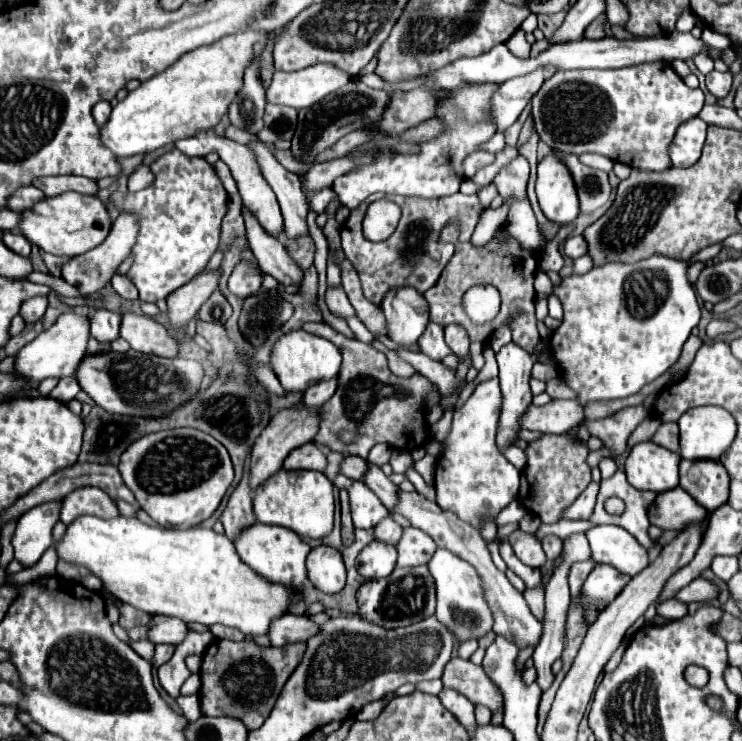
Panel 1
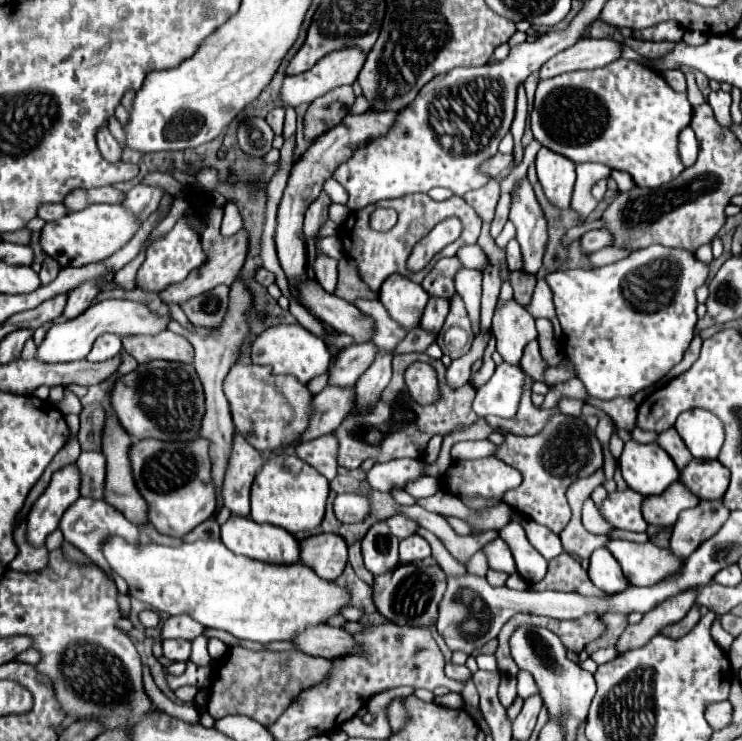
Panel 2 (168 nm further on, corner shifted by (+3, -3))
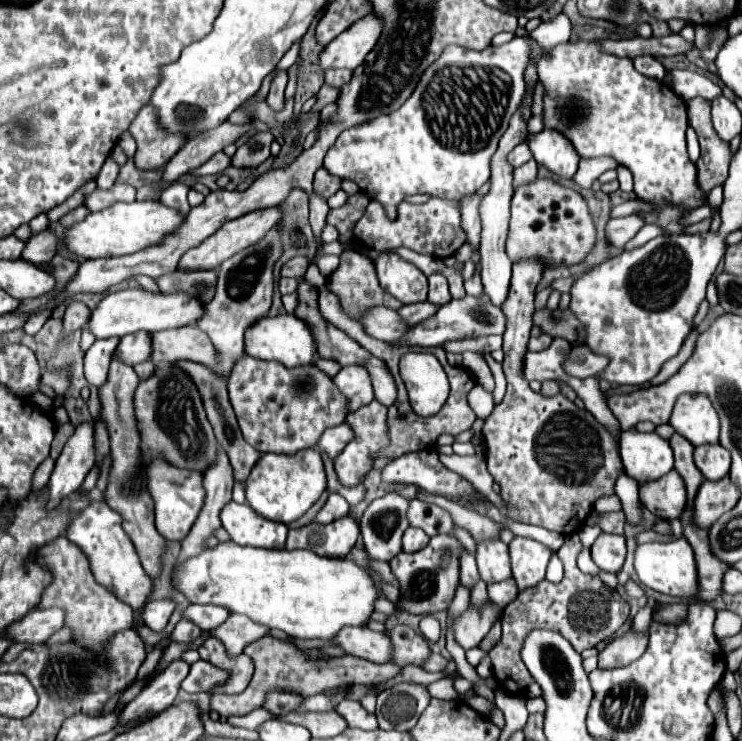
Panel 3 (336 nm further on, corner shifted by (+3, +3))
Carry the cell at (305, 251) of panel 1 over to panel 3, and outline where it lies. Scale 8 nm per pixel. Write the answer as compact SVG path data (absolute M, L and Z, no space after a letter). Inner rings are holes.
M323 167L317 169L315 173L315 181L313 181L313 193L323 197L323 199L329 199L331 195L335 195L337 191L341 189L341 181L335 177L335 175L329 175Z

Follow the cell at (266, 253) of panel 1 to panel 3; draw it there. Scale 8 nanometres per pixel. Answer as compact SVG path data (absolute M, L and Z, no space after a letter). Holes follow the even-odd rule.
M373 307L373 309L369 309L367 313L361 315L359 323L363 325L367 335L371 335L375 339L381 339L385 343L401 339L401 335L405 335L405 331L409 329L399 319L399 315L393 309L387 309L387 307Z

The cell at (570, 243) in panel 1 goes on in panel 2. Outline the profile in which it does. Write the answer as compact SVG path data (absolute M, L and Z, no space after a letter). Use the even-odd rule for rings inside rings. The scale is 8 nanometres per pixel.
M599 229L599 231L589 231L581 237L581 247L585 253L593 253L599 251L603 247L613 245L613 235L607 229Z

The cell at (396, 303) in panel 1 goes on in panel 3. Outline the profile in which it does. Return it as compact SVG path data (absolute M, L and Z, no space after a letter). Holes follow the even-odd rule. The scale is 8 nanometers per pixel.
M381 255L375 267L381 287L403 305L427 299L427 277L413 263L397 255Z

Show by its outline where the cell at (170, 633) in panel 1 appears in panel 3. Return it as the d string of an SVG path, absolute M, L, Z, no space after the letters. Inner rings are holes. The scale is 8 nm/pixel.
M189 605L183 613L183 619L193 621L201 631L211 631L227 619L227 611L217 605Z

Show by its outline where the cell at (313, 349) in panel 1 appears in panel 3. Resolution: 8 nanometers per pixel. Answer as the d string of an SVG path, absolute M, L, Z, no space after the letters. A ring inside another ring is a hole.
M277 315L277 317L261 317L247 333L245 333L245 353L263 359L263 361L279 361L285 367L301 367L311 365L317 359L317 349L313 335L305 321L295 315Z

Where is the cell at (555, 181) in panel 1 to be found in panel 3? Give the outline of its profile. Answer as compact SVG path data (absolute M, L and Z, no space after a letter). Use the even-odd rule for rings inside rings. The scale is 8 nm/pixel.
M543 129L541 133L529 137L527 143L539 165L547 167L553 175L573 179L581 157L561 133L553 129Z

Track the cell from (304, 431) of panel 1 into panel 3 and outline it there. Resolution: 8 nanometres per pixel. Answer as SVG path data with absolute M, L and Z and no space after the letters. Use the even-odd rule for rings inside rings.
M357 365L343 367L333 377L333 383L347 397L349 411L357 411L361 405L367 405L373 399L371 379L369 379L369 373L363 367L357 367Z

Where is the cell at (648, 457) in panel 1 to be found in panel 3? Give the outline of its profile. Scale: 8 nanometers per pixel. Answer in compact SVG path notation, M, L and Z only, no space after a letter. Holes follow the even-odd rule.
M623 431L619 437L619 455L625 473L639 483L655 481L673 469L673 451L669 441L657 433Z

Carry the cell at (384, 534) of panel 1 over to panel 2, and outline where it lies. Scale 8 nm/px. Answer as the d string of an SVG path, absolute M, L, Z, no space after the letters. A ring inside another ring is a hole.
M397 513L397 515L389 517L387 523L389 523L393 535L397 535L399 539L405 539L405 537L417 533L417 529L419 529L417 521L411 519L411 517L407 517L407 515L403 515L403 513Z

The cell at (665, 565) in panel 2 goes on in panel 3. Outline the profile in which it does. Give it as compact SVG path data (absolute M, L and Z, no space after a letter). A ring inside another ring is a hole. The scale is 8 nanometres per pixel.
M685 537L669 543L643 543L635 549L635 571L639 581L663 595L691 599L697 593L697 569L693 549Z

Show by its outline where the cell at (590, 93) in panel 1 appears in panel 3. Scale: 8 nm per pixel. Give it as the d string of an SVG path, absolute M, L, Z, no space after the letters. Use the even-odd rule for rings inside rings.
M577 41L577 43L563 43L563 45L557 45L555 49L551 49L549 53L541 53L539 47L533 51L531 55L535 59L535 65L537 65L537 71L539 71L539 81L543 83L545 87L545 97L543 97L543 125L547 129L555 129L559 131L561 135L565 135L571 145L575 147L575 151L579 153L579 157L613 157L619 165L627 167L631 173L633 173L633 179L635 179L635 193L637 197L645 199L645 201L657 201L657 203L663 203L663 201L673 201L675 205L685 205L687 209L697 209L703 205L703 197L697 189L697 169L695 169L695 163L691 163L691 159L687 157L687 145L685 145L685 131L689 127L689 121L687 121L687 107L685 107L685 101L675 95L671 91L671 87L667 87L665 83L659 83L657 79L651 79L651 77L645 77L641 73L635 71L633 67L633 61L627 59L627 57L617 57L617 55L611 55L611 53L603 53L599 51L597 45L593 45L591 41Z

